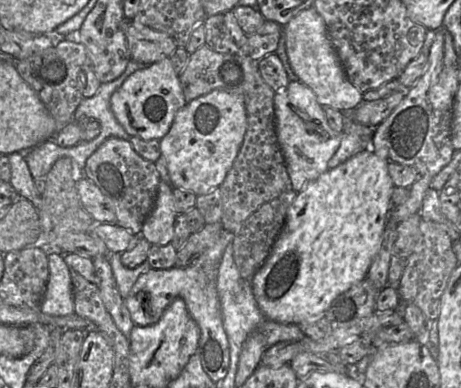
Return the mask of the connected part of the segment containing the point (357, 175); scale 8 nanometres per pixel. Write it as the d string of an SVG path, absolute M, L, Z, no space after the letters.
M370 149L361 151L337 167L328 169L316 180L308 183L301 192L297 193L295 200L288 209L284 227L277 237L269 257L251 280L255 300L266 318L284 324L299 325L302 322L316 322L324 317L325 312L337 296L367 277L368 270L380 248L382 236L387 224L387 217L393 208L393 205L391 205L391 195L395 186L388 173L388 162L391 161L377 156Z

